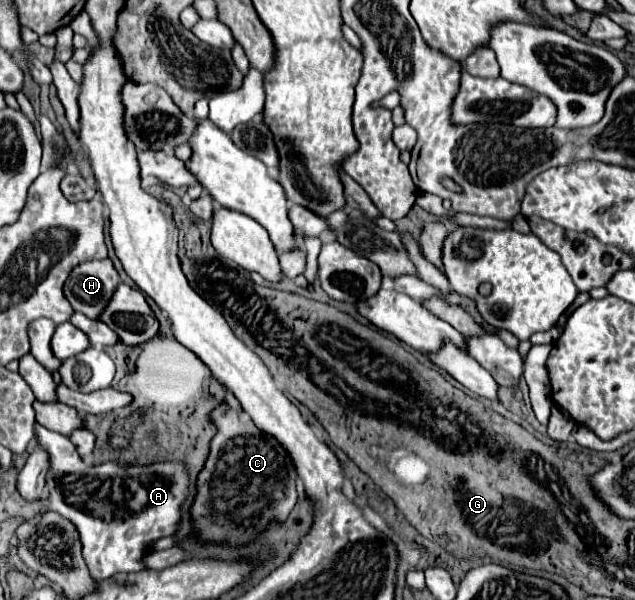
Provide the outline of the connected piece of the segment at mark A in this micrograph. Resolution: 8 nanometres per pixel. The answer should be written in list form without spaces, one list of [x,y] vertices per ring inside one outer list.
[[[36,425],[38,445],[50,455],[50,471],[46,475],[46,485],[50,489],[50,507],[58,511],[62,517],[70,519],[80,533],[82,549],[86,565],[96,581],[104,581],[114,573],[134,573],[146,569],[144,557],[152,551],[152,545],[168,535],[174,535],[182,521],[182,505],[190,495],[190,475],[186,473],[186,463],[182,461],[158,461],[154,465],[118,465],[118,463],[102,463],[102,465],[86,465],[74,443],[66,435],[58,435],[54,431]]]

